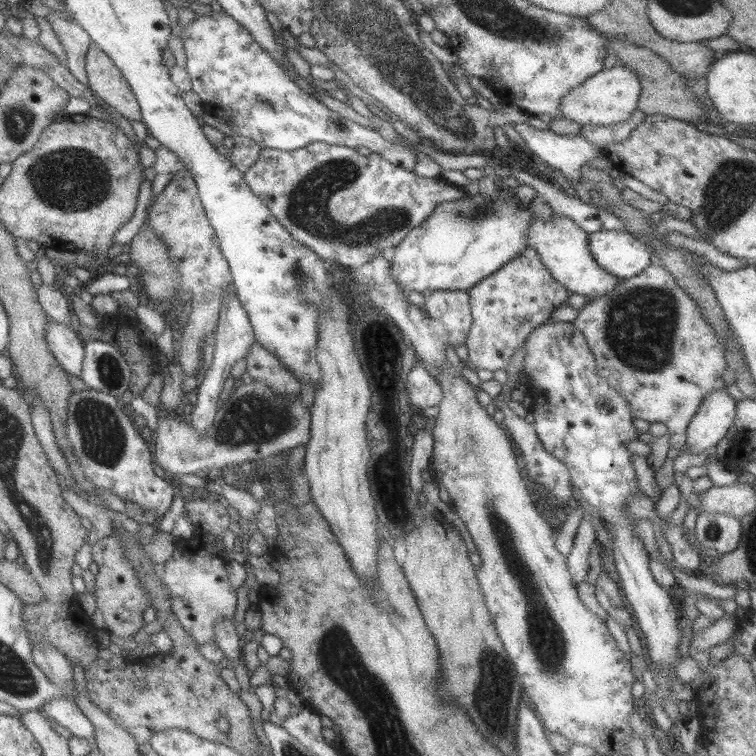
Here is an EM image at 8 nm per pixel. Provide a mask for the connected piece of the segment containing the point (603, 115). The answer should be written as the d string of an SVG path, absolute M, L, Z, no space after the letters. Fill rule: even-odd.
M622 64L602 69L569 90L560 101L560 115L580 125L612 126L632 118L638 109L641 84L639 76Z

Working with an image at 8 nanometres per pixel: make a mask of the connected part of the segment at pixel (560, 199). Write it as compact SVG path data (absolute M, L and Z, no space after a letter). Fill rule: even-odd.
M517 171L514 177L521 184L532 186L546 200L545 202L550 205L556 216L571 218L585 232L593 233L594 231L600 232L602 230L627 231L628 229L627 222L618 218L614 213L610 213L609 210L600 206L584 203L577 197L566 195L550 182L522 171Z

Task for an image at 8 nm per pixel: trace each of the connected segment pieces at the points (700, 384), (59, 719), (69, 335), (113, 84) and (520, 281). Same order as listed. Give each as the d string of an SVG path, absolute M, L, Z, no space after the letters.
M653 263L636 276L621 279L606 294L591 297L578 309L572 325L584 335L596 357L596 373L628 403L633 418L663 422L670 434L683 433L697 415L706 395L726 388L722 373L728 369L724 348L714 328L700 314L697 302L661 264Z
M52 697L41 706L40 710L45 712L53 722L68 728L74 737L89 740L93 744L92 752L100 753L95 744L93 724L75 701L69 701L64 697Z
M47 322L46 341L63 370L75 377L80 378L85 356L84 341L71 327Z
M94 42L87 52L85 69L88 85L98 100L130 122L142 120L139 102L128 81L115 62Z
M528 247L494 274L473 285L468 294L473 322L466 342L466 364L476 371L494 373L507 370L516 350L538 326L549 322L558 306L567 304L570 292L549 273L540 255Z

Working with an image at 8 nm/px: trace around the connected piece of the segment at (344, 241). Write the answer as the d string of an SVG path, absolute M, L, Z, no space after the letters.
M311 142L298 150L263 148L256 162L243 174L244 180L283 224L290 234L313 250L327 263L350 267L352 270L368 264L386 248L395 247L414 228L420 226L442 202L467 196L443 176L422 177L414 171L392 164L378 153L360 151L344 145Z

